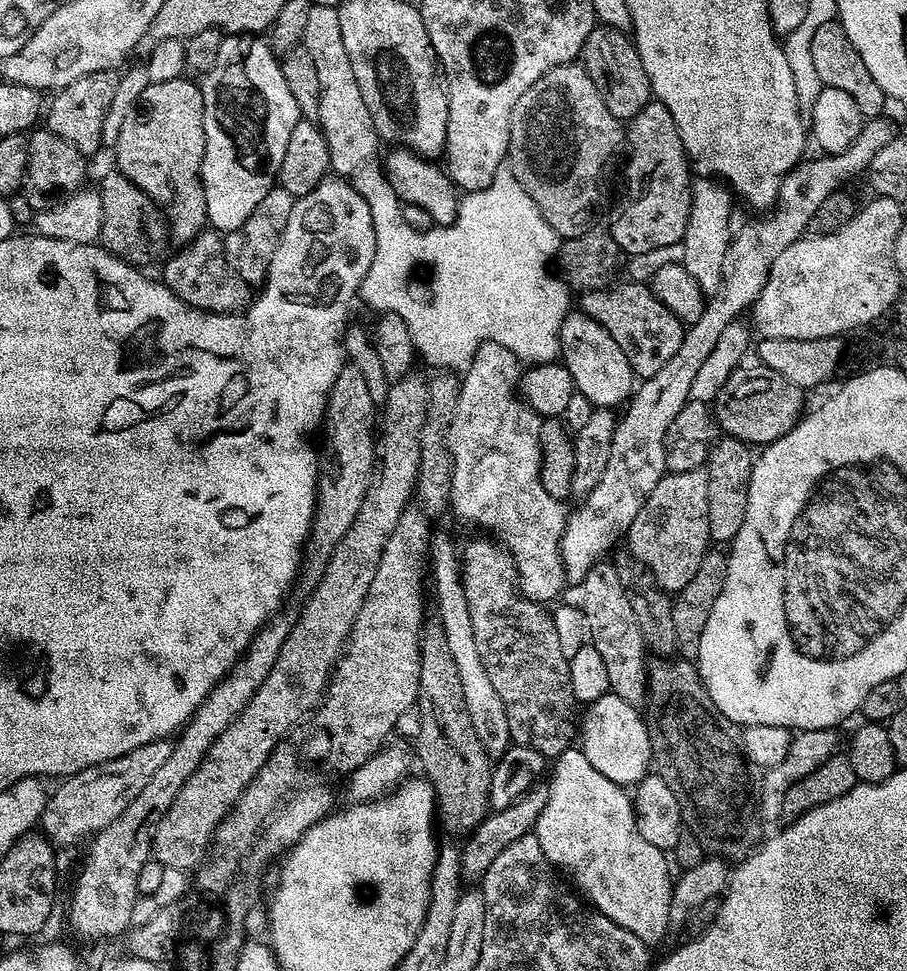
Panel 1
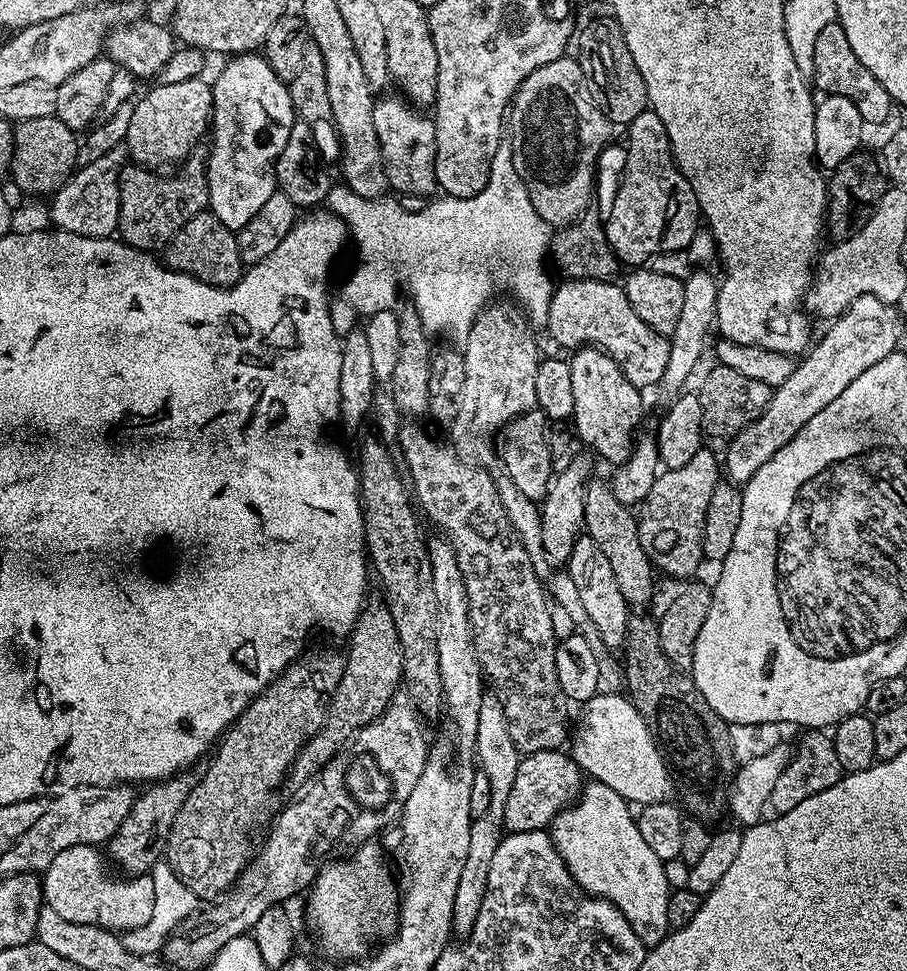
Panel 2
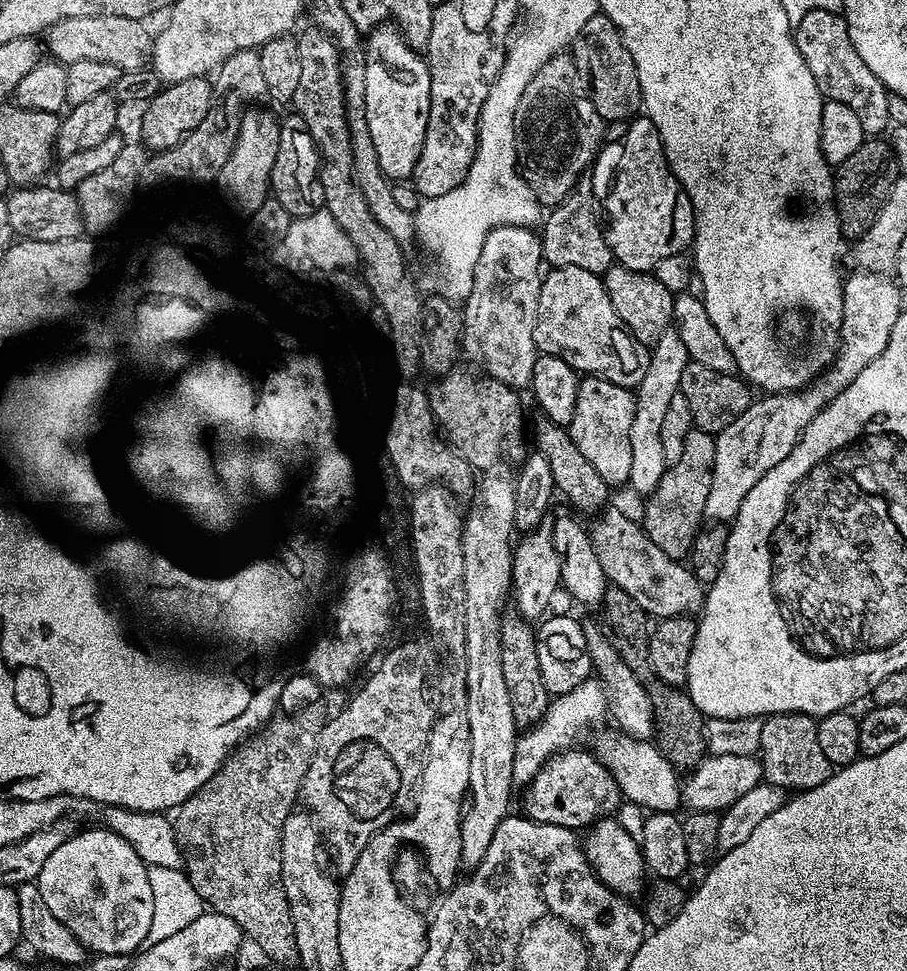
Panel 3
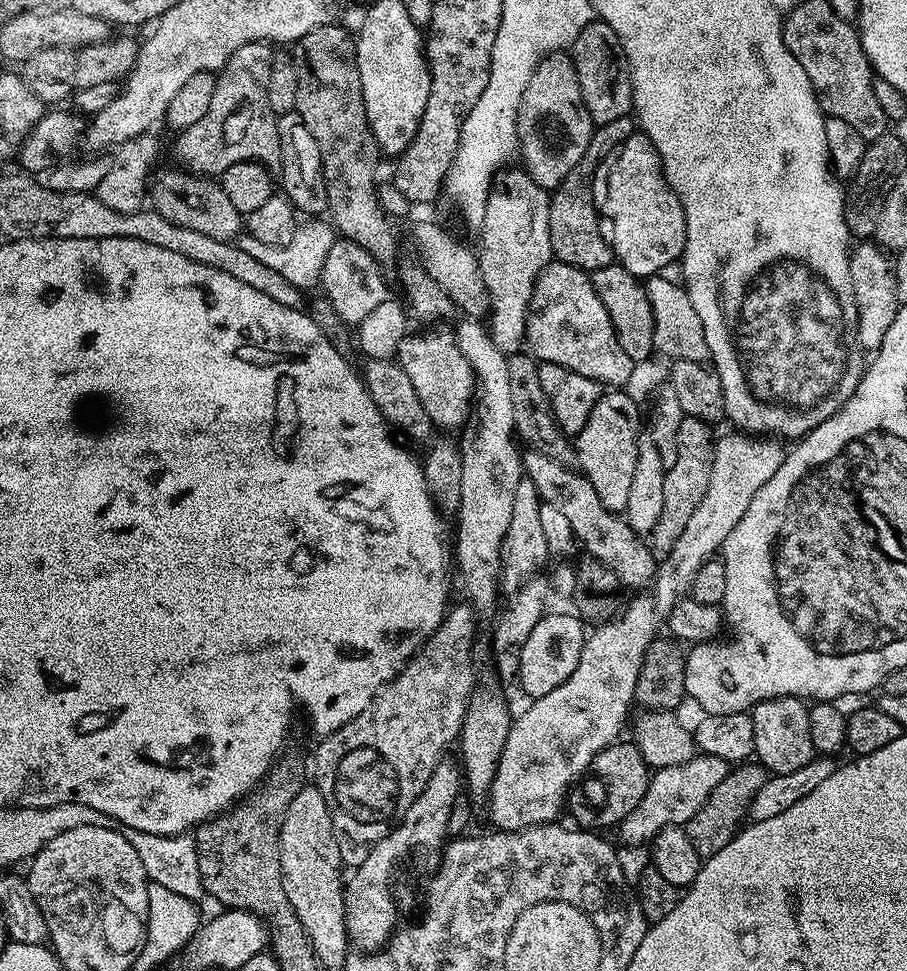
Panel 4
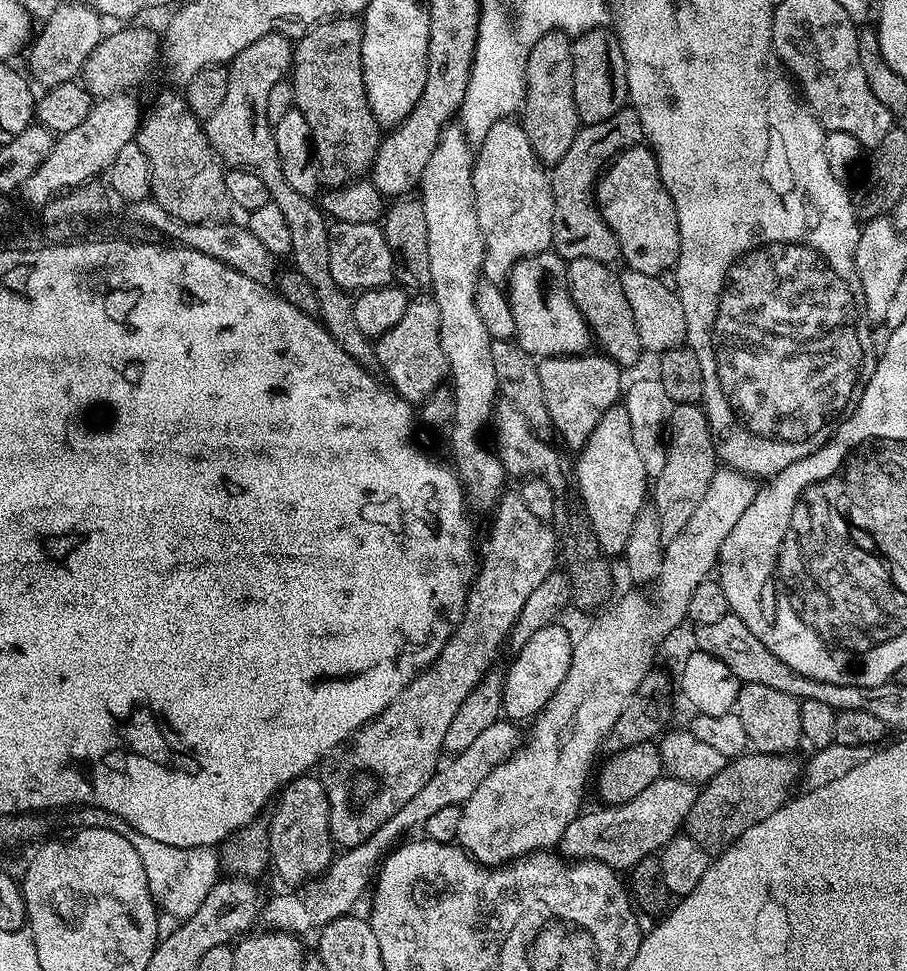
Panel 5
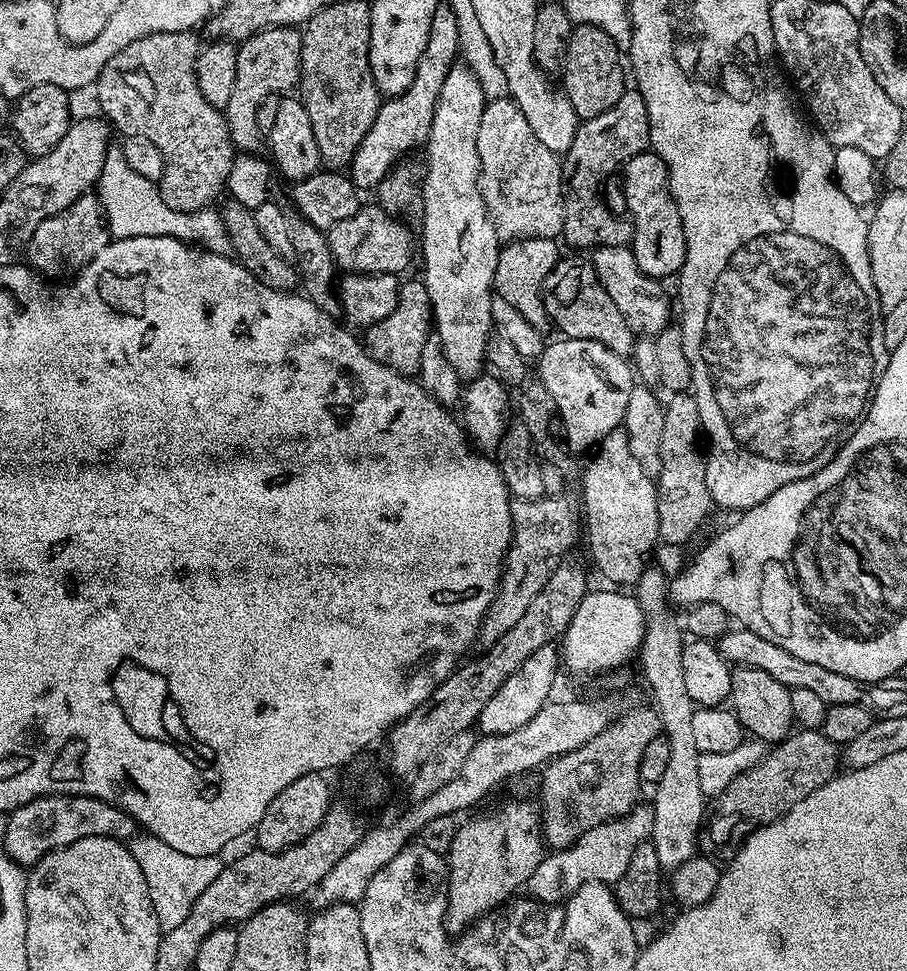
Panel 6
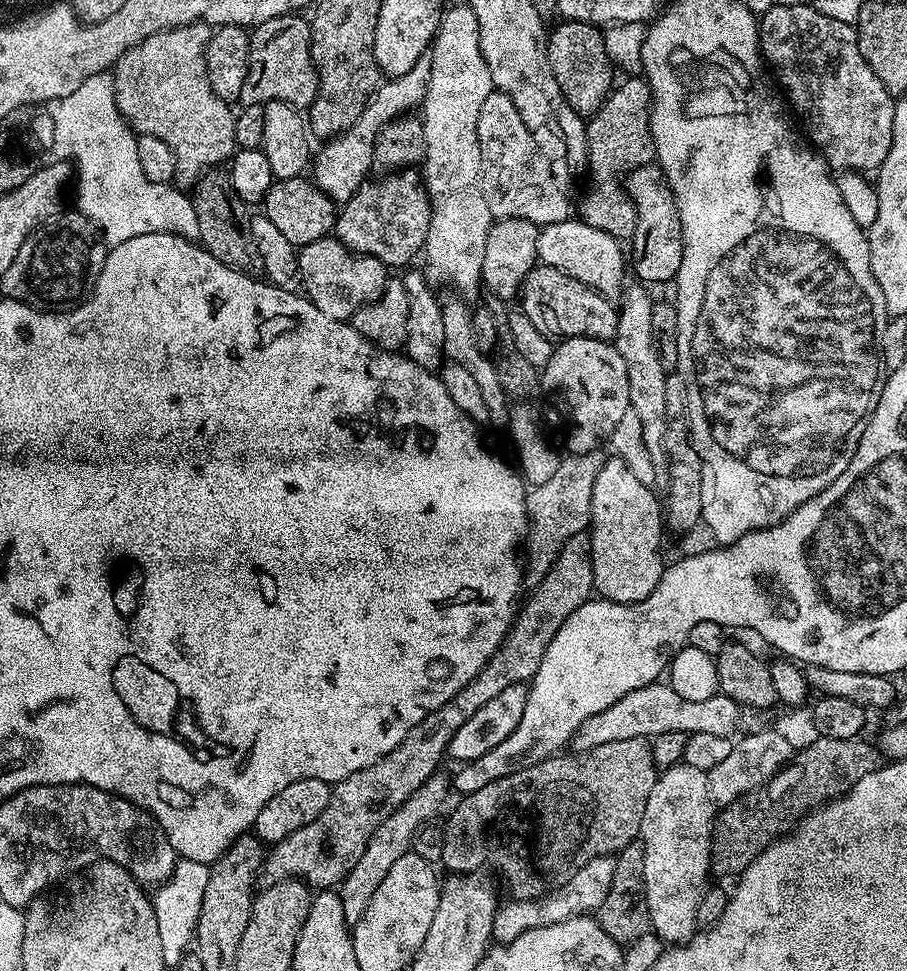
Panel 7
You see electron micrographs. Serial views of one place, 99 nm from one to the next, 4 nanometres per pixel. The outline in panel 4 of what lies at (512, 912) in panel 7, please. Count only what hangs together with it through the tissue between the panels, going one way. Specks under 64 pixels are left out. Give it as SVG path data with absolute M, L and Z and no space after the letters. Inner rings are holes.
M697 754L690 762L682 766L657 768L651 773L646 794L642 794L642 802L626 814L626 818L618 825L620 836L628 844L647 845L662 830L673 826L684 826L706 802L706 798L722 782L730 771L729 761Z

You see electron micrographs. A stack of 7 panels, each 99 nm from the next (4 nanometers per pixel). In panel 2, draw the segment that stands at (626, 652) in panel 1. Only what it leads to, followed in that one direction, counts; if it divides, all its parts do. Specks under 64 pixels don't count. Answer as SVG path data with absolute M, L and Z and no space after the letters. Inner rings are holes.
M587 534L577 536L566 561L566 571L570 578L574 578L578 598L586 609L586 614L590 614L590 622L594 622L602 642L606 642L606 646L613 650L623 649L628 639L630 605L626 598L622 598L622 590L618 590L618 578L614 578L614 566L610 566L610 558L602 554L594 538Z

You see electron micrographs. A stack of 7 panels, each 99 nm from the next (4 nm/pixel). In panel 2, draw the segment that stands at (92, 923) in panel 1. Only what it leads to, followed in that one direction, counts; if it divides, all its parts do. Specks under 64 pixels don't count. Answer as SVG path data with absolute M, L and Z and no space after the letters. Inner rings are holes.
M185 770L168 777L163 782L156 782L145 787L148 789L141 796L139 793L133 799L130 814L126 814L126 818L122 818L122 826L118 826L118 830L106 845L107 855L115 867L117 864L118 867L125 868L128 871L125 873L129 877L138 876L151 870L161 859L174 818L186 802L190 790L194 790L197 779L197 773L194 774L192 770Z

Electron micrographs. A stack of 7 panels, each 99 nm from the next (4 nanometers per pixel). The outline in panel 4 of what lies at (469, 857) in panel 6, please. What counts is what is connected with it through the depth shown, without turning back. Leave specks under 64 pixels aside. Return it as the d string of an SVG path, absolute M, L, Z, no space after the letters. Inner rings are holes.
M755 434L732 435L736 436L724 436L721 440L719 437L715 441L710 486L706 486L706 494L702 502L698 502L694 514L690 514L678 542L674 542L671 550L659 561L650 587L633 595L636 597L629 604L627 601L619 614L593 627L587 633L578 666L568 679L548 694L533 699L529 708L513 719L502 758L498 762L498 770L494 774L494 782L486 797L488 816L492 819L493 829L501 832L521 832L524 828L553 823L557 819L556 815L565 811L570 789L591 769L593 758L602 749L621 739L620 731L628 720L628 711L634 708L636 683L640 677L646 650L653 640L661 635L674 606L691 593L698 570L702 570L704 563L713 559L723 549L726 538L730 538L730 530L738 526L754 494L758 494L758 490L762 490L762 486L766 486L766 482L774 478L774 470L778 470L778 466L782 466L784 461L785 449L780 449L775 439Z

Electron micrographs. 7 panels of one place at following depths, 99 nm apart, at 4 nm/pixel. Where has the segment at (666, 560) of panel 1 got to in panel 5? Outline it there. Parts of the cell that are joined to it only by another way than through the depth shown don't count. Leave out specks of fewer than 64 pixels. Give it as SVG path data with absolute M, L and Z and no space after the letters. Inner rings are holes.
M677 404L673 407L666 429L666 447L666 466L662 474L654 477L650 488L650 500L658 514L665 542L682 534L682 526L686 526L690 514L694 514L698 502L706 498L706 486L710 486L710 478L714 478L718 467L712 431L699 405Z

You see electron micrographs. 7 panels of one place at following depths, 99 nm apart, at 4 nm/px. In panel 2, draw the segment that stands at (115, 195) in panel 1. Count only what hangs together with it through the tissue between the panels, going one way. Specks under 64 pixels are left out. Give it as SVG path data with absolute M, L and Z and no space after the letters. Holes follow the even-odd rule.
M200 150L193 151L187 160L183 161L175 169L176 176L160 176L159 171L145 168L142 164L129 162L124 165L120 172L120 227L118 229L119 239L132 248L140 248L144 252L155 253L159 250L167 249L172 243L174 234L194 214L205 211L208 208L208 173L206 171L206 156Z

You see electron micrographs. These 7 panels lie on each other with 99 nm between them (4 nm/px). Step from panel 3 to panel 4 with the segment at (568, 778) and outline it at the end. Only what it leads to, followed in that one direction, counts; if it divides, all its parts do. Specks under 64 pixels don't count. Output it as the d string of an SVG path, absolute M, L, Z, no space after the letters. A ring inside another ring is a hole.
M617 742L608 748L602 749L592 760L591 774L585 775L578 786L569 791L566 801L567 811L572 811L572 816L577 825L584 830L604 830L618 826L642 802L642 794L646 794L650 769L636 749L635 743ZM592 775L596 776L592 776Z

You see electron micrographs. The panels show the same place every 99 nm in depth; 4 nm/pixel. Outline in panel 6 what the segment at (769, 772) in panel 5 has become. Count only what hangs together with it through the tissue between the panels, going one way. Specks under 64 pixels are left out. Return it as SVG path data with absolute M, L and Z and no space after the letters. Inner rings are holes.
M814 728L793 731L771 750L765 751L764 757L753 768L738 774L738 778L734 778L734 782L730 782L730 786L726 786L726 790L722 790L722 794L711 801L704 817L704 823L700 825L699 851L709 860L717 862L733 860L736 851L742 847L745 838L751 832L774 822L779 816L785 816L790 806L798 806L798 802L802 802L806 794L814 794L818 786L822 786L827 780L837 775L841 764L841 749L834 742L827 740L823 731Z

